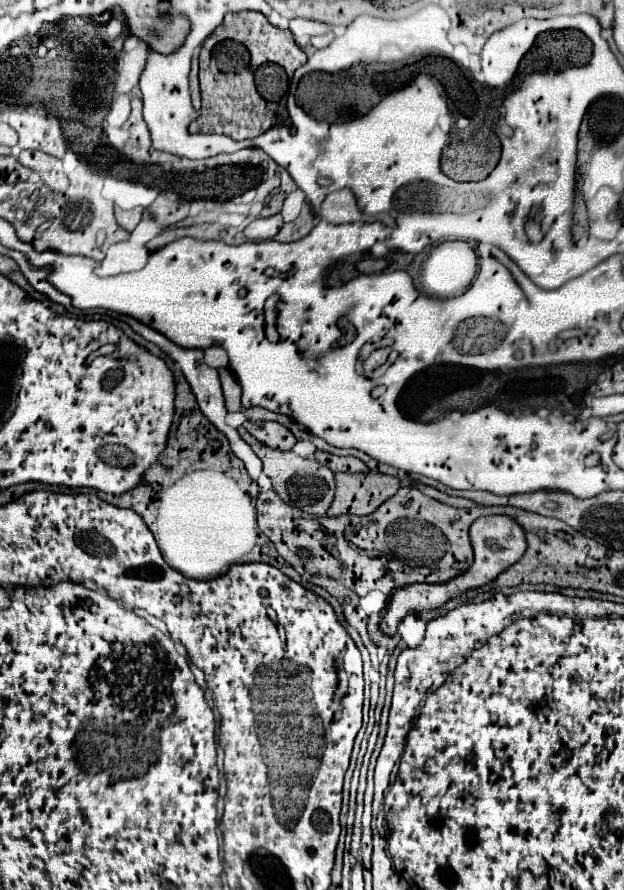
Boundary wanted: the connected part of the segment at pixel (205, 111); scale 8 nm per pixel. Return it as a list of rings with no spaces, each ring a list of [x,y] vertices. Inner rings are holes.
[[[237,12],[227,14],[223,24],[205,40],[199,60],[199,82],[203,98],[201,116],[197,118],[199,132],[225,134],[233,140],[247,140],[281,122],[279,104],[263,100],[255,90],[255,68],[265,62],[275,62],[287,68],[287,76],[293,76],[293,72],[307,62],[307,56],[295,44],[289,30],[271,26],[261,12]]]

